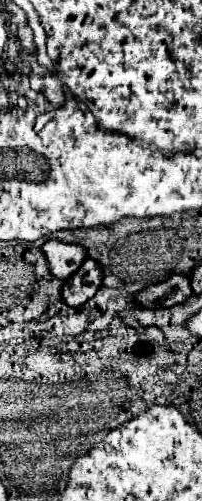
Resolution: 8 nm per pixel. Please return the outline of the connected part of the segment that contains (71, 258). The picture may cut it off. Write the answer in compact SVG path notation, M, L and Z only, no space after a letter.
M57 239L47 241L43 245L43 251L45 251L47 263L49 263L49 271L57 279L67 279L87 259L85 247L79 247L75 243L63 243L63 241L57 241Z

